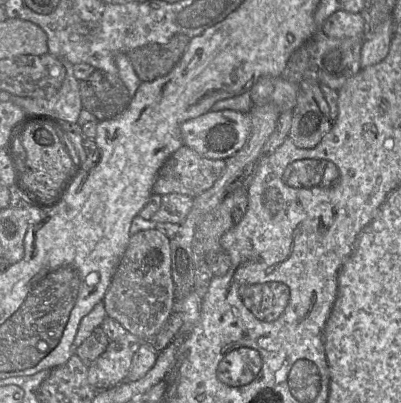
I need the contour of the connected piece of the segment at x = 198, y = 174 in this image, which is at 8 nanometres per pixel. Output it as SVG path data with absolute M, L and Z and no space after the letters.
M183 145L164 162L153 194L178 193L195 198L213 186L226 166L224 159L208 159Z

